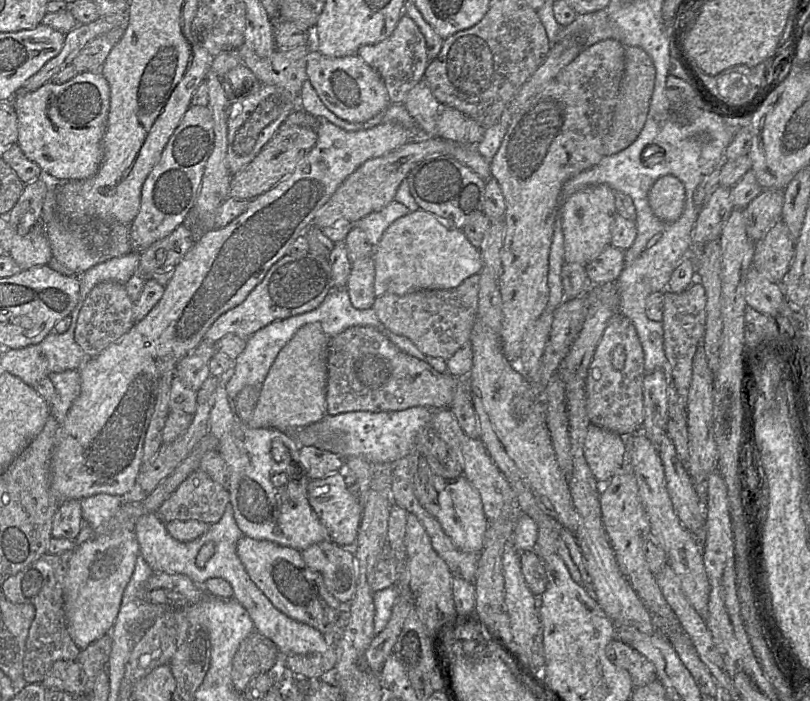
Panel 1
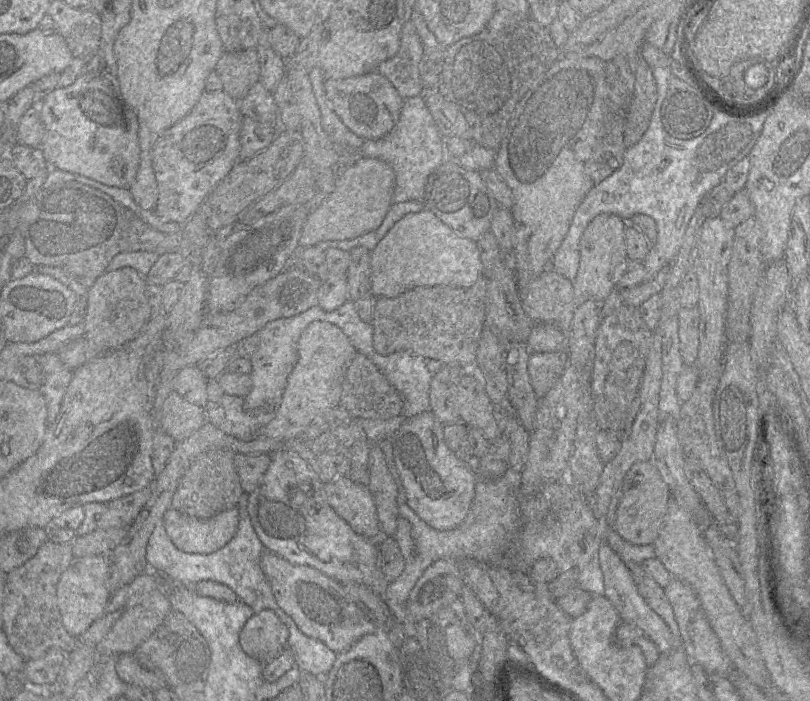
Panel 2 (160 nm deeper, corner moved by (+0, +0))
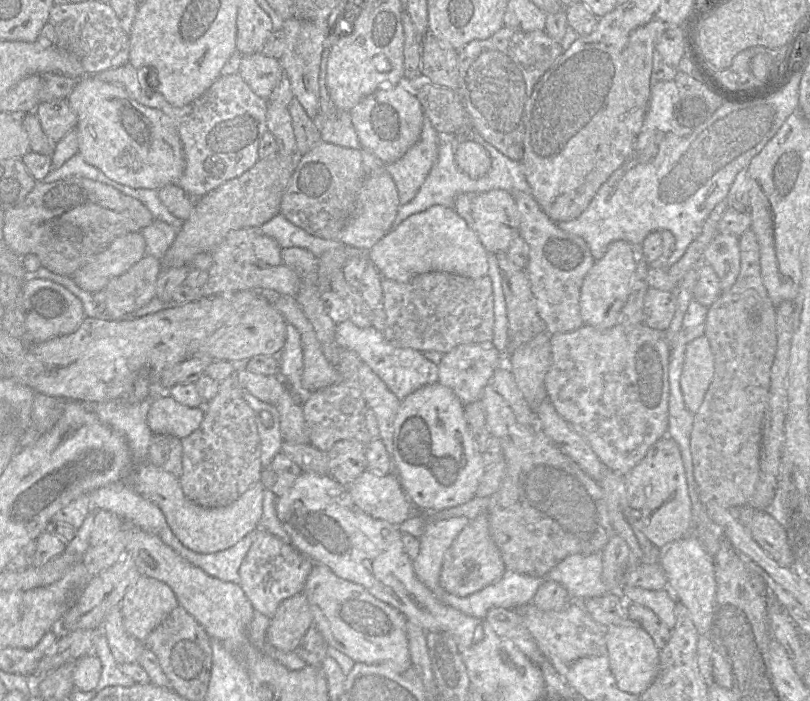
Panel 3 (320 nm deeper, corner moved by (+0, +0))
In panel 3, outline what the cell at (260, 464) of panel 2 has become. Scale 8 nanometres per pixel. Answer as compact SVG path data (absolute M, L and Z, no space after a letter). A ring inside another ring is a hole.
M278 453L271 464L262 470L260 482L277 497L287 493L303 471L289 457Z

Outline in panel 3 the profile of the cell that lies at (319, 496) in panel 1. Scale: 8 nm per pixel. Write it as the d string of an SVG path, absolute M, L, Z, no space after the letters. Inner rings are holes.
M363 472L348 491L353 502L369 516L400 525L412 515L413 503L405 494L395 472Z

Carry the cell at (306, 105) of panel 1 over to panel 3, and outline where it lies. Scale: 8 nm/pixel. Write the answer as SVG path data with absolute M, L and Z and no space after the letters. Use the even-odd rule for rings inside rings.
M325 48L322 53L319 72L320 108L319 114L314 119L318 125L321 141L362 150L364 148L361 146L353 127L350 113L338 109L330 98L327 87L327 74L325 74L329 55L330 49Z

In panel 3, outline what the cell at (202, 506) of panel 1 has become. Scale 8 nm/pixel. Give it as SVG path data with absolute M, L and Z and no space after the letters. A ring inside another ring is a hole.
M237 366L235 371L226 379L224 379L219 384L219 389L217 395L209 401L209 409L205 413L203 421L201 422L199 428L184 438L182 441L182 475L179 478L180 485L183 489L185 496L195 503L196 505L203 508L220 508L235 502L242 494L244 494L251 486L260 481L261 472L263 470L261 465L261 442L258 434L258 427L256 423L255 413L248 403L244 400L244 390L240 386L237 379Z

